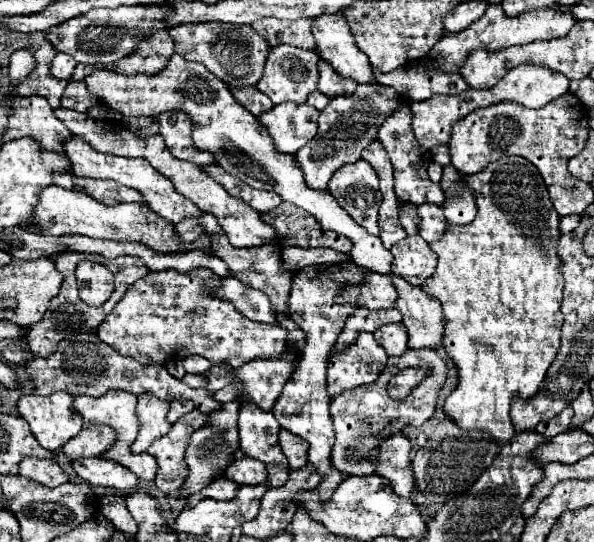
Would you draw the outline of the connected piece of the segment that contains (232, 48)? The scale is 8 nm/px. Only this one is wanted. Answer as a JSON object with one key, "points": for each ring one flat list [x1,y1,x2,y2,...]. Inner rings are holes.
{"points":[[204,22,204,24,172,26,172,30,168,32,176,44,176,54,180,54,184,60,204,64,216,78,220,78,228,86,248,88,260,82,270,46,250,26,228,26,222,22],[246,28,248,32,242,32]]}

